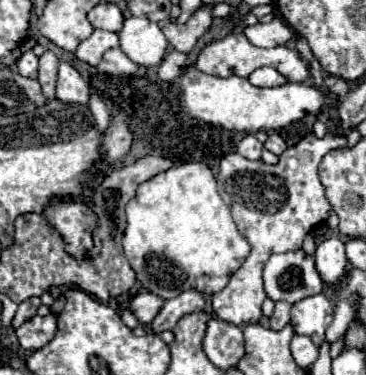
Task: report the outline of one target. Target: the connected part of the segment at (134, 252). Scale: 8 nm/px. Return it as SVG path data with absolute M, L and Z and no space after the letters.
M182 163L138 185L136 195L126 205L126 219L128 225L124 231L124 253L130 261L130 267L134 269L136 279L150 293L164 299L172 299L188 289L196 289L200 293L222 291L230 275L250 253L250 245L238 233L230 215L230 207L218 195L216 179L206 163Z

